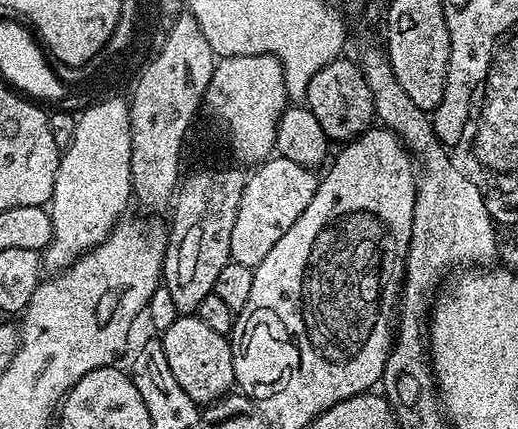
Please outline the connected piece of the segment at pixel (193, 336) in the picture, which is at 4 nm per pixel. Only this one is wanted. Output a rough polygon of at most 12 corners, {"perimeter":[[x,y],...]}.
{"perimeter":[[179,315],[159,340],[198,407],[234,388],[230,338]]}

